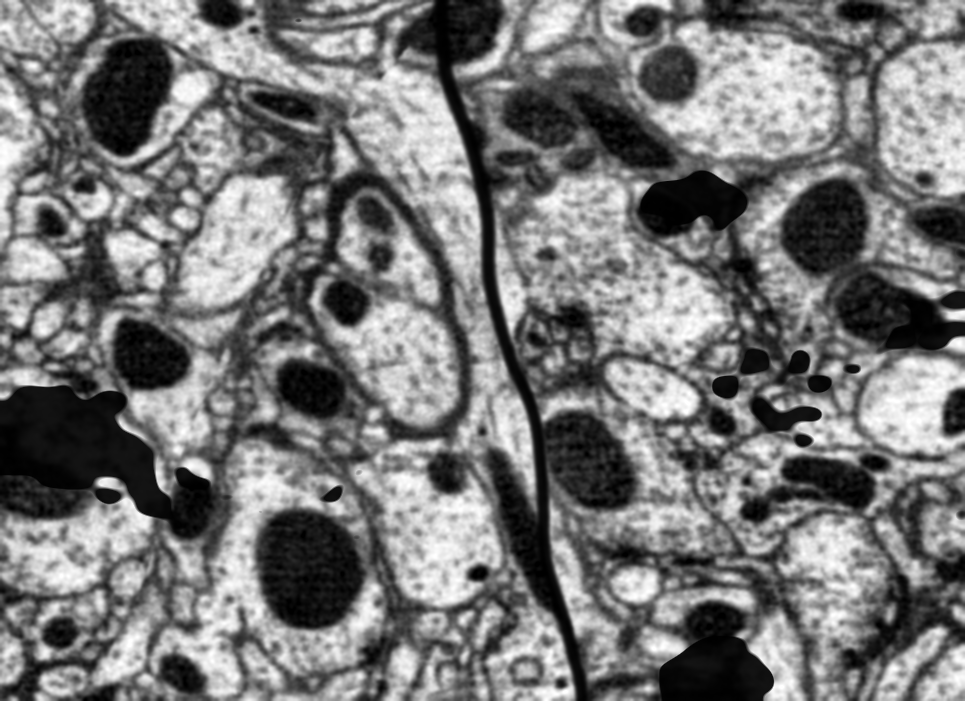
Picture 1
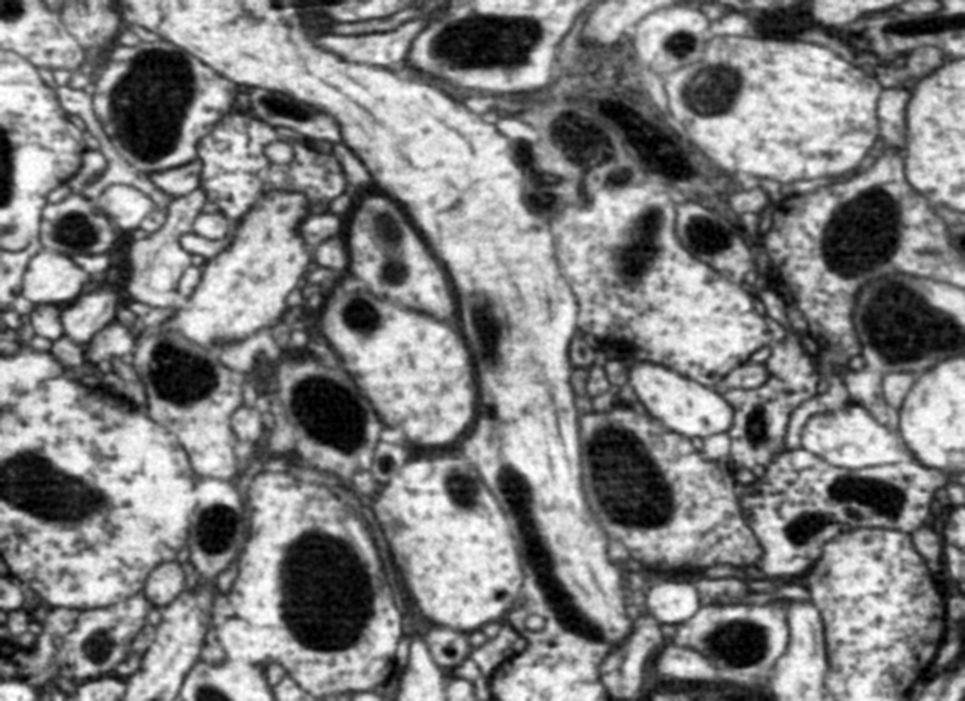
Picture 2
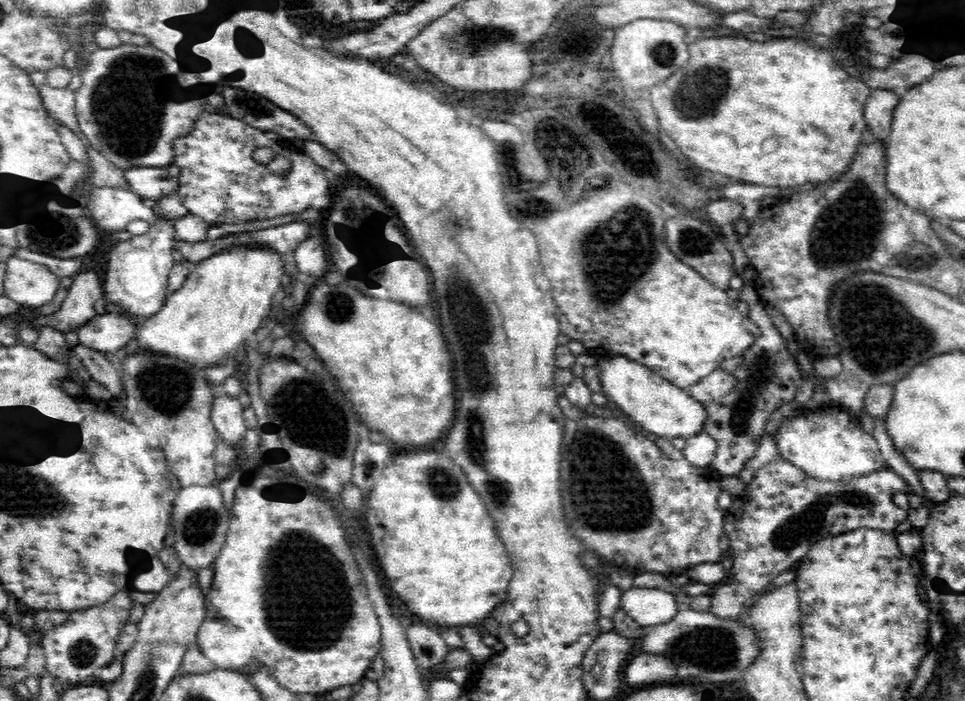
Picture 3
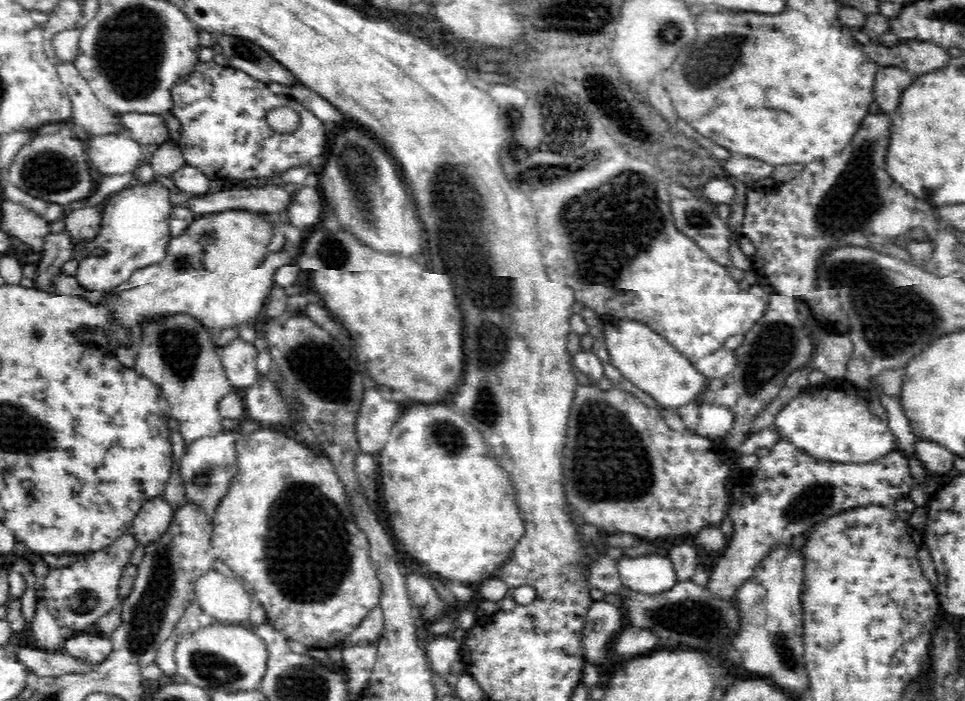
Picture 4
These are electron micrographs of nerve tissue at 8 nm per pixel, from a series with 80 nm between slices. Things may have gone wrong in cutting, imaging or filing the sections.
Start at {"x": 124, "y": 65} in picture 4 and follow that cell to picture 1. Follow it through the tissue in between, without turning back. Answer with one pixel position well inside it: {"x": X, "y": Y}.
{"x": 132, "y": 95}

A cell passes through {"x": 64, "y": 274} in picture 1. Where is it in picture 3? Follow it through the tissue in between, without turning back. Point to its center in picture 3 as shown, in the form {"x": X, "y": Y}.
{"x": 29, "y": 283}

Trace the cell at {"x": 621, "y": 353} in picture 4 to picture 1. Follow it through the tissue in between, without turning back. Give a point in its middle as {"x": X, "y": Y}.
{"x": 654, "y": 391}

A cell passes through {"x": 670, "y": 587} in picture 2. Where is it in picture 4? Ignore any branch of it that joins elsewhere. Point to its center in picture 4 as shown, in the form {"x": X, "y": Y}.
{"x": 650, "y": 575}

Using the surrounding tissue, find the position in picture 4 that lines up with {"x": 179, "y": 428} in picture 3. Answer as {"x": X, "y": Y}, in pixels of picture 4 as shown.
{"x": 190, "y": 377}

